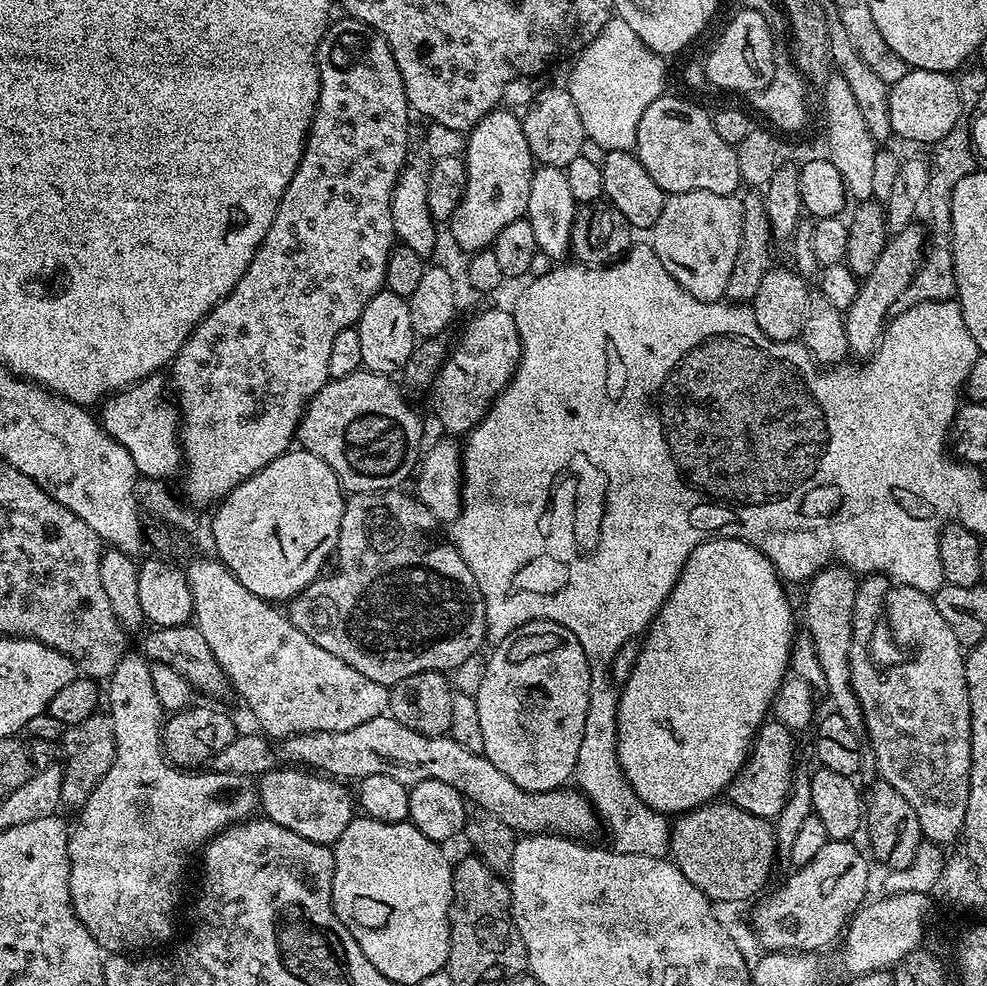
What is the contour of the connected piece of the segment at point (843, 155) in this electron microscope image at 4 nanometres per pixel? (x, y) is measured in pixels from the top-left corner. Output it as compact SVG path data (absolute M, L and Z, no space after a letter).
M839 74L829 75L822 85L822 91L824 91L824 128L828 131L826 158L834 162L838 174L842 174L842 182L853 201L871 201L874 158L878 151L878 141L870 134L866 118L862 118L850 86L846 86L846 78L842 78Z

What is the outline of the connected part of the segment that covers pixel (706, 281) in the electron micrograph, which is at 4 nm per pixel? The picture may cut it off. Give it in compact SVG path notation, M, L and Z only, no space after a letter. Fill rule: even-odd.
M709 190L665 195L662 214L650 229L650 247L658 254L658 262L666 266L670 278L694 299L702 302L724 300L734 257L742 242L743 199L739 195L714 194Z

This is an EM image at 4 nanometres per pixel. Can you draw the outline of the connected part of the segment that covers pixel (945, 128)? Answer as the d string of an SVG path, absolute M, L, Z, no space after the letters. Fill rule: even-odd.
M921 68L909 70L897 84L889 87L888 105L893 133L897 137L900 135L904 140L913 140L916 144L927 146L933 146L950 133L962 115L957 81L947 72Z

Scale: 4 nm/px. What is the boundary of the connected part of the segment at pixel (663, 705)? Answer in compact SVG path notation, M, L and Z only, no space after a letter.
M716 536L712 540L702 542L690 554L690 558L686 562L686 566L682 570L682 574L678 578L678 582L672 593L668 595L668 601L664 603L659 615L652 621L646 635L643 637L644 645L640 648L640 653L636 656L636 665L632 668L632 673L628 676L628 681L625 682L624 688L622 684L622 691L618 696L619 703L619 724L618 724L618 756L620 758L620 765L626 774L626 778L630 782L632 788L640 798L648 806L655 810L655 812L663 812L665 814L679 814L682 812L689 812L691 808L699 808L701 804L706 804L717 799L716 796L725 791L728 785L732 783L732 779L742 770L742 766L748 761L748 754L752 751L753 743L756 739L756 732L760 729L761 724L769 719L772 712L772 704L776 700L776 695L780 689L780 685L784 683L786 677L790 672L790 661L792 658L792 642L794 639L794 631L792 632L792 604L788 601L788 596L784 593L786 587L785 581L780 577L776 568L770 562L770 558L766 558L766 554L762 554L762 550L758 550L754 545L747 544L741 540L734 538L726 538L725 536Z

